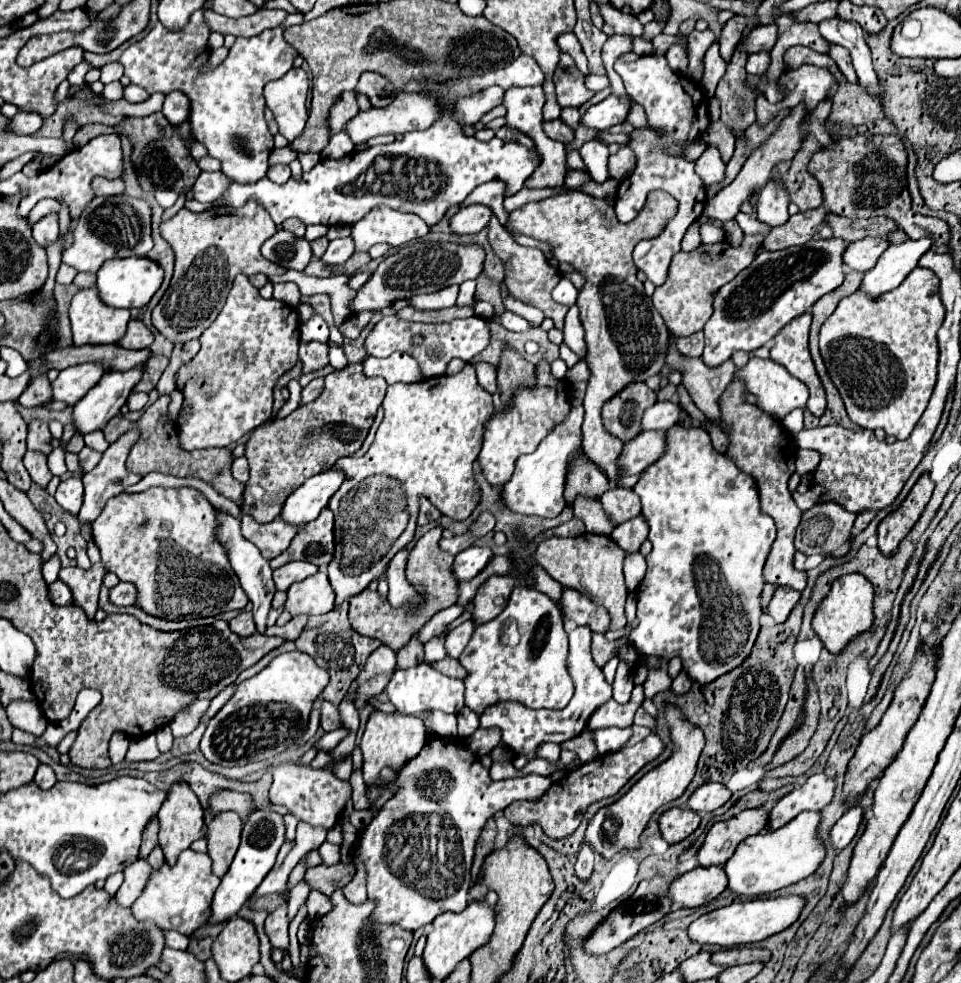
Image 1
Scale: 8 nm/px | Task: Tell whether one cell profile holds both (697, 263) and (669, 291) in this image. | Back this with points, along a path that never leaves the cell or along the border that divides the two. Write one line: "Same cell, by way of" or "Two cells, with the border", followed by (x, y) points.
Same cell, by way of (681, 277)

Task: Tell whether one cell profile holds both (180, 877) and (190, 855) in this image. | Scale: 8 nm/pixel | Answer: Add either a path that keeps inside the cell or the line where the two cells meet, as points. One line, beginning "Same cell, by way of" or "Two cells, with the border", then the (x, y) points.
Same cell, by way of (193, 869)

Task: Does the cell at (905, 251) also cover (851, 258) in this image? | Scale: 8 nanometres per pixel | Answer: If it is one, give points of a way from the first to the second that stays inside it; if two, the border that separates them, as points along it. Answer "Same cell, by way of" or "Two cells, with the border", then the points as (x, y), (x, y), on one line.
Two cells, with the border (865, 273), (869, 272), (878, 263), (879, 257), (884, 253), (884, 250), (886, 250), (886, 248), (890, 246), (891, 243)

